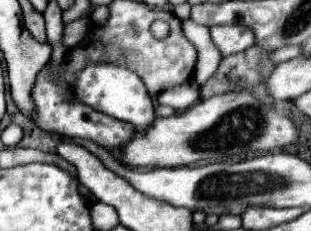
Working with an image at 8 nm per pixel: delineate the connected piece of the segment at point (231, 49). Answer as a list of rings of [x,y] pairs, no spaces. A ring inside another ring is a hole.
[[[215,25],[211,27],[211,39],[215,41],[223,57],[239,53],[255,43],[253,31],[243,25]]]

